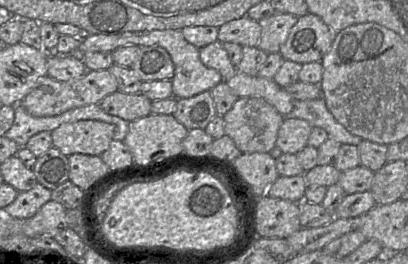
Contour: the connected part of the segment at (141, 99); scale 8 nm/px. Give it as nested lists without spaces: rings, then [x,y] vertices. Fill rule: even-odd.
[[[116,91],[104,97],[99,105],[107,114],[131,122],[152,114],[151,103],[152,101],[141,93]]]

